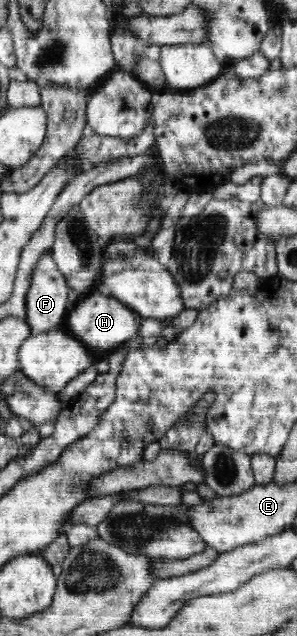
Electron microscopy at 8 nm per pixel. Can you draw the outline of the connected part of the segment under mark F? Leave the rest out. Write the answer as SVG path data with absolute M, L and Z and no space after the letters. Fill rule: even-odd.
M51 251L45 252L32 267L28 291L24 297L25 321L30 326L32 334L65 329L65 317L69 311L66 308L69 289L66 277L59 271L58 265L54 262L53 253Z

